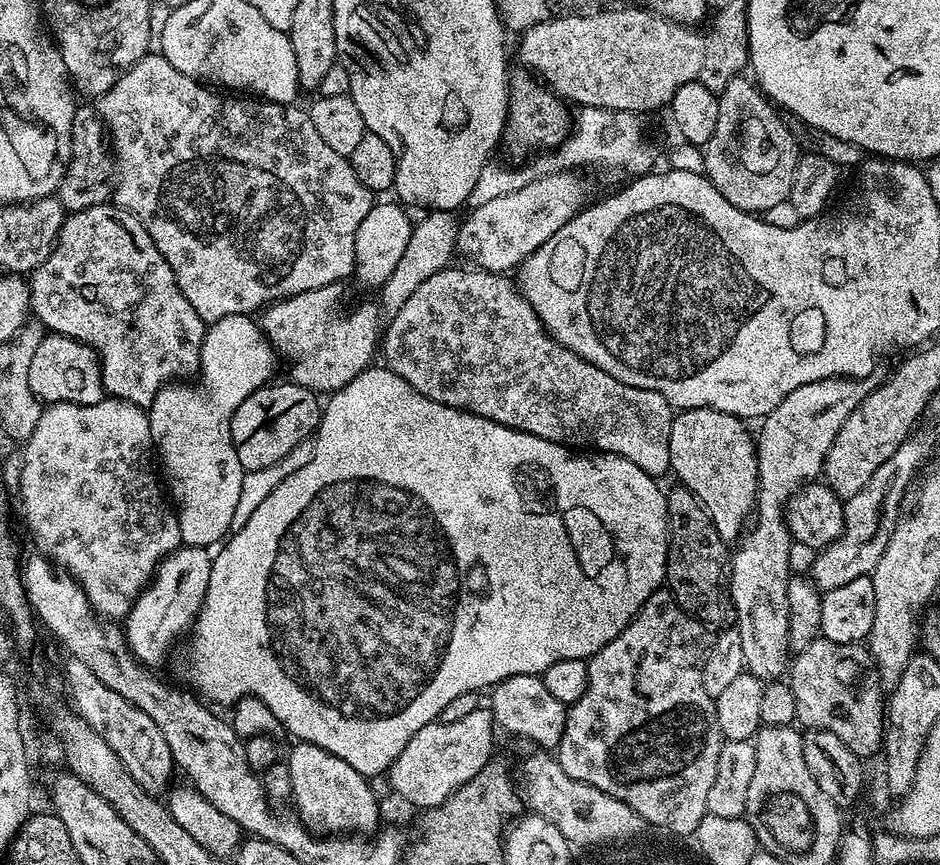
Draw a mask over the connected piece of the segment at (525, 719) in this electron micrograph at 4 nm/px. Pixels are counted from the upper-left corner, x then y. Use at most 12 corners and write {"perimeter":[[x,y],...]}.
{"perimeter":[[540,676],[491,689],[495,727],[555,750],[568,708]]}

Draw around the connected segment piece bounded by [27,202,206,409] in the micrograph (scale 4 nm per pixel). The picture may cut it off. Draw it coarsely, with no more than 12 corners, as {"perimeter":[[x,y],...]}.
{"perimeter":[[65,215],[31,315],[147,409],[200,367],[206,321],[154,238]]}

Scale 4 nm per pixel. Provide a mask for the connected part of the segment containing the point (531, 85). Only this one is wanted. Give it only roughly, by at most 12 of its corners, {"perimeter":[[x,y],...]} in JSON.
{"perimeter":[[513,75],[503,141],[516,156],[559,148],[569,105]]}

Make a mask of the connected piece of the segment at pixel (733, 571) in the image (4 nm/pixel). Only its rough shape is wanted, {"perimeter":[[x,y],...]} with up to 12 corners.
{"perimeter":[[798,386],[756,440],[754,523],[730,556],[744,667],[790,664],[789,500],[861,397]]}

